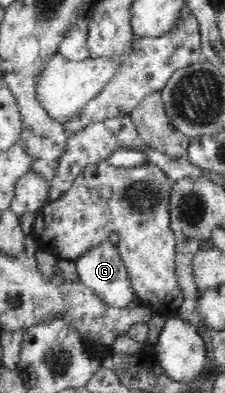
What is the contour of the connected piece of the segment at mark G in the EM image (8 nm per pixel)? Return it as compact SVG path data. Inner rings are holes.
M111 239L103 240L87 253L83 253L74 263L79 279L87 287L90 287L107 307L111 309L129 309L137 305L137 299L140 299L140 297L137 295L137 290L135 290L129 268L121 257L118 242Z

